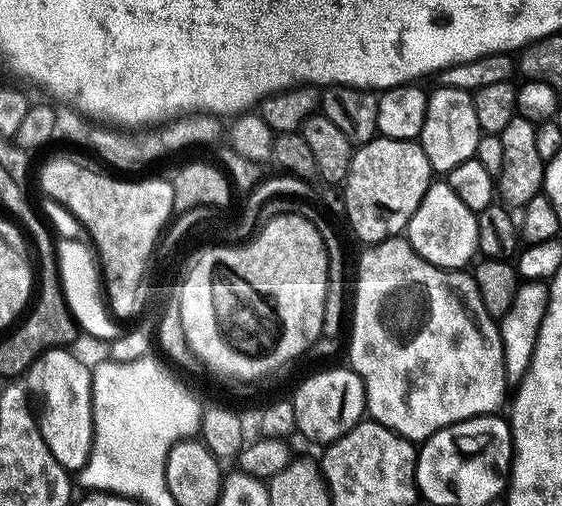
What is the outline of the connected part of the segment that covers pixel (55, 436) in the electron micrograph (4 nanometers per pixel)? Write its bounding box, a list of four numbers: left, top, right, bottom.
[25,349,94,473]

